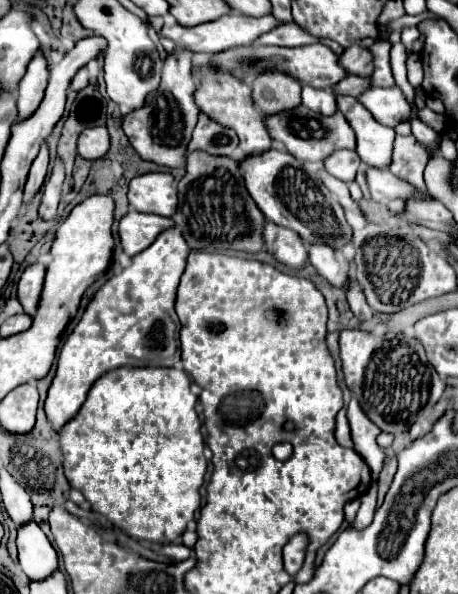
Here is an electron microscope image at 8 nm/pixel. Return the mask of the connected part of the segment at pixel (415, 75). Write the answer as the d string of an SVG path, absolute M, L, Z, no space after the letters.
M411 54L407 58L407 74L409 74L409 82L417 88L421 86L423 82L423 68L421 68L421 60L419 60L419 54Z

